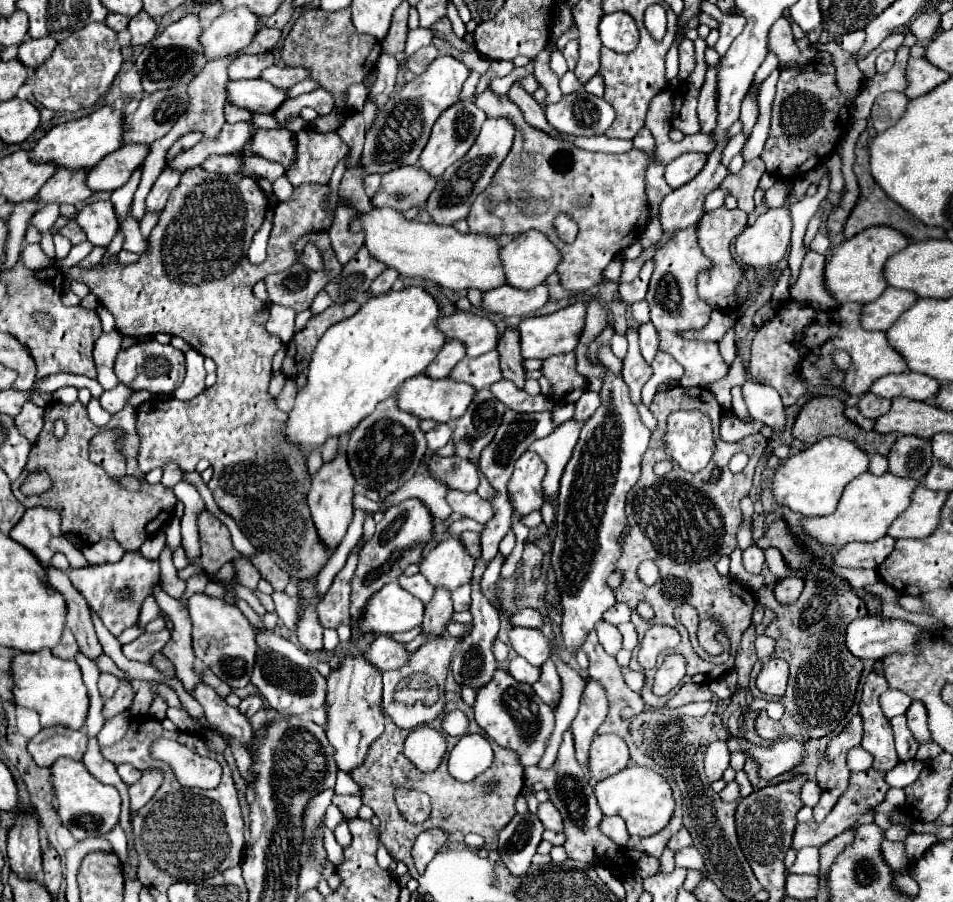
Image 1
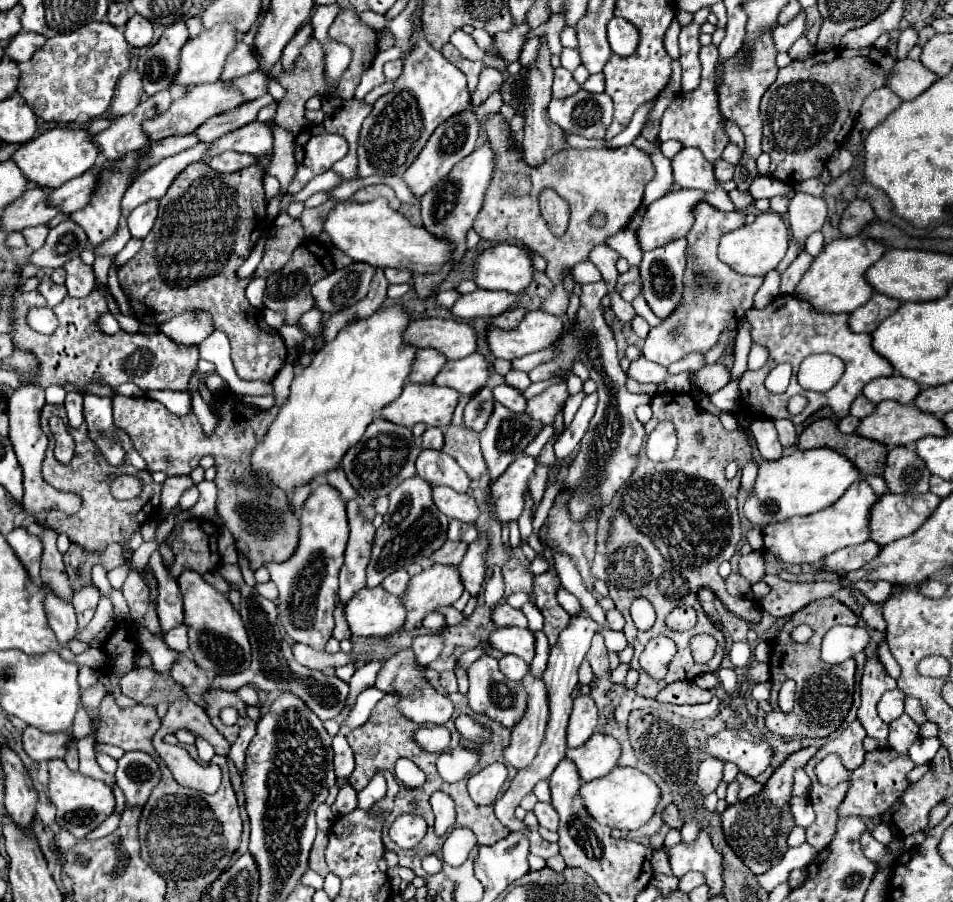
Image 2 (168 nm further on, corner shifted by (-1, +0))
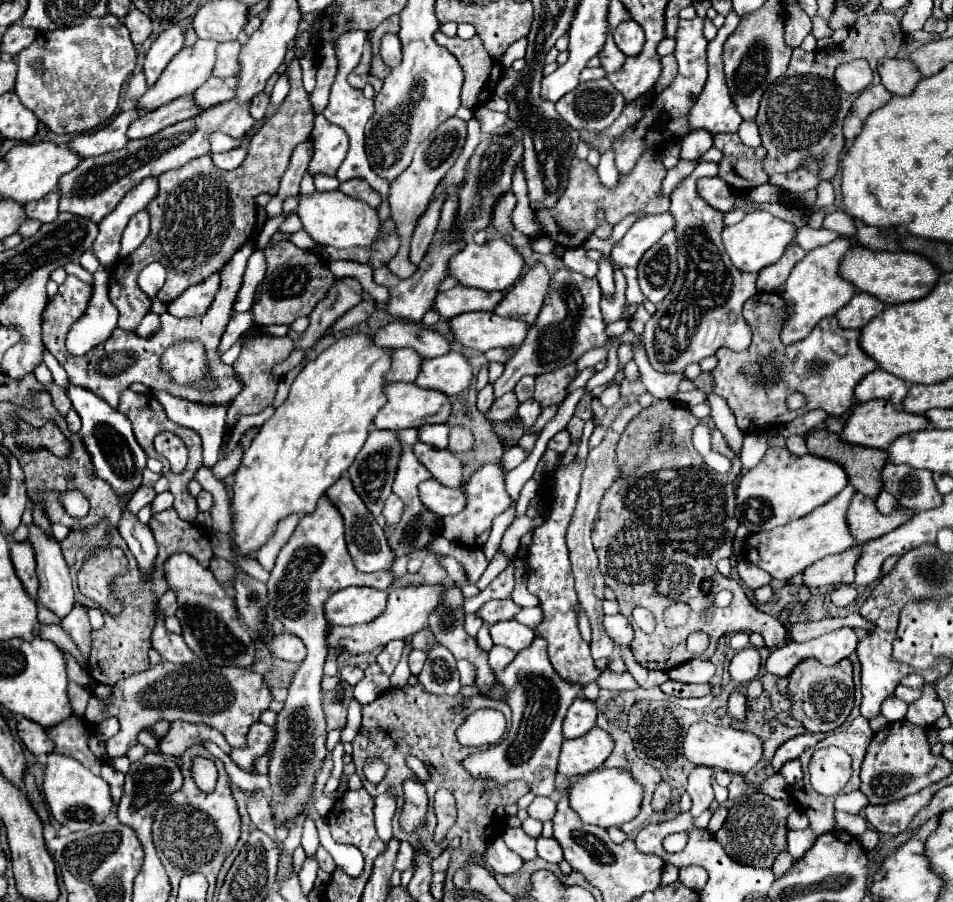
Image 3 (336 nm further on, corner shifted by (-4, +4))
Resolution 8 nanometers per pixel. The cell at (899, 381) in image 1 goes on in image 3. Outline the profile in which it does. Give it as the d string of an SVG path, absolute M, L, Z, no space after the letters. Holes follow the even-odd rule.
M873 370L855 386L853 398L855 402L867 402L873 398L881 398L897 406L907 396L907 392L909 392L909 386L903 384L903 380L895 380L895 376L891 376L889 372Z

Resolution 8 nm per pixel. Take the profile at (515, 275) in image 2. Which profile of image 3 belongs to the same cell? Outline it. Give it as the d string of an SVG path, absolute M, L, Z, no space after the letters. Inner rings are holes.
M491 240L483 246L475 242L467 242L461 252L451 256L449 260L449 276L453 276L461 286L481 288L481 290L507 290L515 280L519 280L519 274L523 272L523 258L515 248L511 248L507 242Z

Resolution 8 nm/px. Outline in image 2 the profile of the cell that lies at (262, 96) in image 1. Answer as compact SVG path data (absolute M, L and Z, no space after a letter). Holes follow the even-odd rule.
M216 80L212 84L200 84L200 86L194 86L186 96L174 100L172 108L168 112L164 112L164 116L156 116L156 120L148 120L148 124L144 124L144 128L148 128L148 136L152 136L152 140L162 140L166 136L192 134L208 118L230 112L246 102L248 100L244 98L244 94L238 88L234 88L234 84L230 84L230 82Z

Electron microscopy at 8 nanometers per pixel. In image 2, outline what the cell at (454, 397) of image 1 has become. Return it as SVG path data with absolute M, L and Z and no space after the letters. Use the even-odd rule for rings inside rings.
M408 382L404 384L404 392L392 404L384 406L382 418L402 426L424 422L426 426L444 428L450 424L458 400L460 394L448 386Z

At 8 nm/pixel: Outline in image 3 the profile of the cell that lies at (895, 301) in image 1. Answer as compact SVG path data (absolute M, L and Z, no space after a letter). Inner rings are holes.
M855 292L855 296L849 300L849 304L845 304L837 314L837 322L841 328L863 328L863 324L867 324L871 318L875 318L879 312L883 312L885 304L879 304L879 300L875 300L875 296L867 296L863 292Z

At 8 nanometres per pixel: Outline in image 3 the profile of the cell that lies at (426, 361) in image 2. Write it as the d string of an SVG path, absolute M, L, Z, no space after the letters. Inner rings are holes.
M399 348L391 352L391 370L385 374L387 382L413 382L419 374L419 364L423 358L409 348Z

